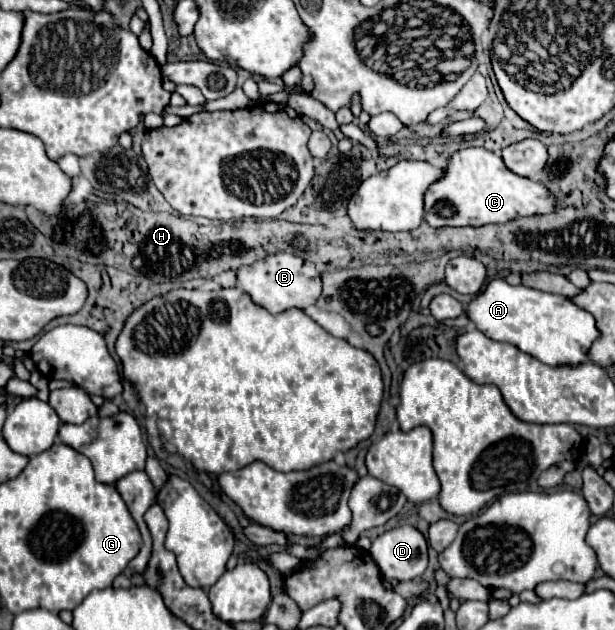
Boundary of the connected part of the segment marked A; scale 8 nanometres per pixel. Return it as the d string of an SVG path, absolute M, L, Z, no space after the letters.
M490 279L468 303L466 317L478 331L494 341L506 341L520 351L548 365L578 365L588 361L586 351L598 339L594 317L570 303L564 295L552 295L524 285L508 285L504 279Z

